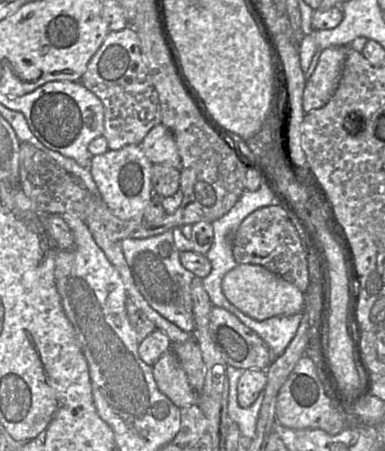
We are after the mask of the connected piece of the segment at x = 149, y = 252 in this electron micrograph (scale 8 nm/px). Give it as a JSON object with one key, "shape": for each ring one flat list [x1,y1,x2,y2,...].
{"shape":[[173,231,145,239,126,238,120,242,134,284,152,309,181,330,192,333,195,329,191,283,195,275,180,262]]}

